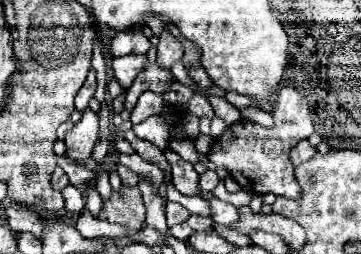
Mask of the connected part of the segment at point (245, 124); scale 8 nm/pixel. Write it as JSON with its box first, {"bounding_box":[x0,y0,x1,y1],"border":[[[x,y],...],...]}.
{"bounding_box":[207,85,315,199],"border":[[[283,85],[279,89],[279,97],[273,105],[271,115],[277,121],[273,129],[261,127],[253,121],[243,121],[243,119],[239,123],[229,125],[221,135],[221,139],[207,153],[207,159],[215,163],[215,167],[225,167],[233,175],[233,179],[249,193],[255,193],[255,195],[273,193],[273,195],[285,195],[289,199],[295,199],[295,197],[301,197],[301,189],[293,175],[289,151],[299,141],[315,133],[311,107],[305,103],[303,93],[299,93],[293,85]]]}

